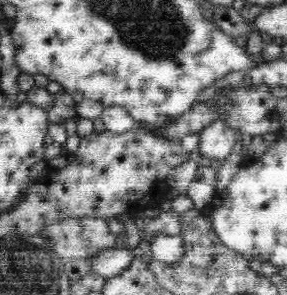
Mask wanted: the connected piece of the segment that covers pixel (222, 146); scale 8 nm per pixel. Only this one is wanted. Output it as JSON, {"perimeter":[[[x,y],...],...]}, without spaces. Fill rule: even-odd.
{"perimeter":[[[214,121],[209,126],[202,128],[198,133],[198,154],[212,160],[224,161],[236,143],[239,134],[224,121]]]}

